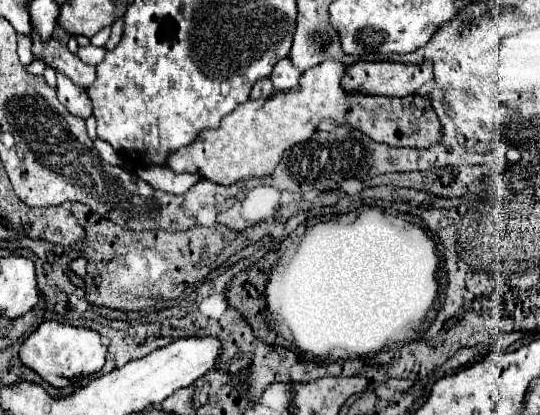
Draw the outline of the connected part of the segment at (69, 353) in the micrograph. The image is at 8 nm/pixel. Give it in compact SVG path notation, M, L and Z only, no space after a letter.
M53 319L43 321L19 349L19 359L23 361L23 365L33 369L53 387L65 387L65 379L75 381L101 371L101 367L105 365L105 355L107 345L103 343L97 331L85 327L73 327Z

